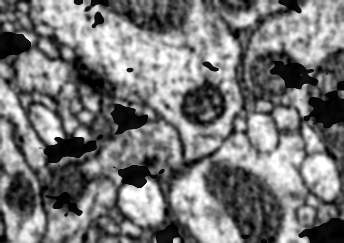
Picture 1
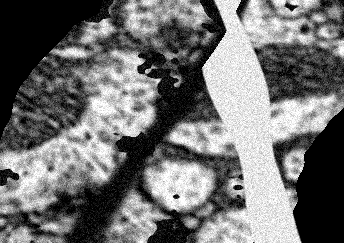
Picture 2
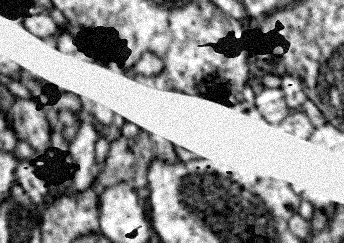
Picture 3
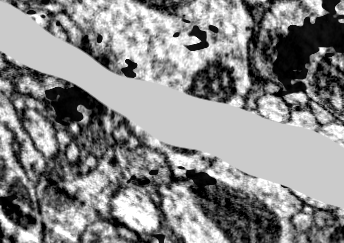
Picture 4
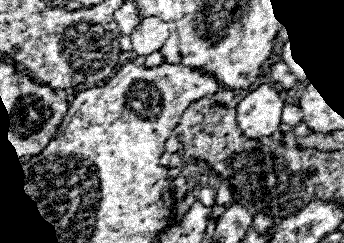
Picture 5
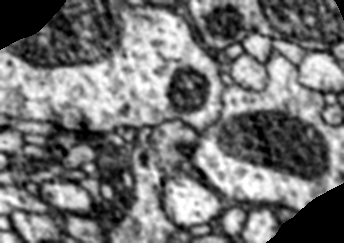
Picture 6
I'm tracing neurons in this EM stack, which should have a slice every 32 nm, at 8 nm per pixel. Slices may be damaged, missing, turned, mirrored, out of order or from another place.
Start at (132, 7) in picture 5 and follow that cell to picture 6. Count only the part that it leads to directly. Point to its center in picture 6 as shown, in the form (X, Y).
(260, 47)

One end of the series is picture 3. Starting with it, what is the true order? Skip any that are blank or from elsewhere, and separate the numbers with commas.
3, 2, 6, 4, 1, 5

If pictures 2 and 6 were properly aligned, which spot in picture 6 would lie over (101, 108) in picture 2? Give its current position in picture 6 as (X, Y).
(125, 59)

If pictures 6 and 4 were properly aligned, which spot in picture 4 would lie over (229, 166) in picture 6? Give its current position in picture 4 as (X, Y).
(185, 206)

